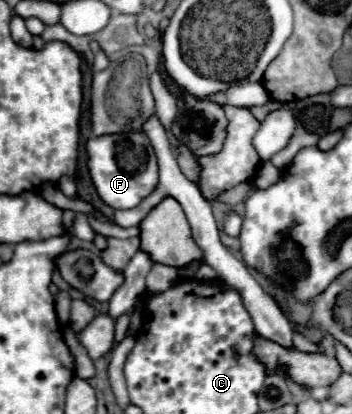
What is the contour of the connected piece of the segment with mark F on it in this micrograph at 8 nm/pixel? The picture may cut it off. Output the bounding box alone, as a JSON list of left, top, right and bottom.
[87,133,157,209]

